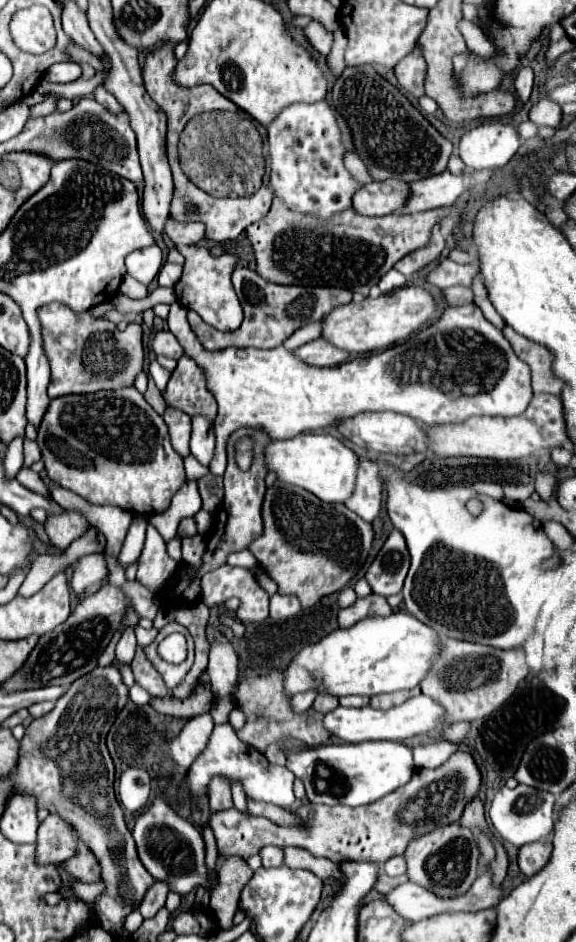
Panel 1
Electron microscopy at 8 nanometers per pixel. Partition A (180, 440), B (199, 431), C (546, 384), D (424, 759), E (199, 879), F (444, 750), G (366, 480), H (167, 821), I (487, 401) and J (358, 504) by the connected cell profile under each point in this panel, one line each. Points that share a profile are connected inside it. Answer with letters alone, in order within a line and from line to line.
A
B
C
D F
E H
G J
I

